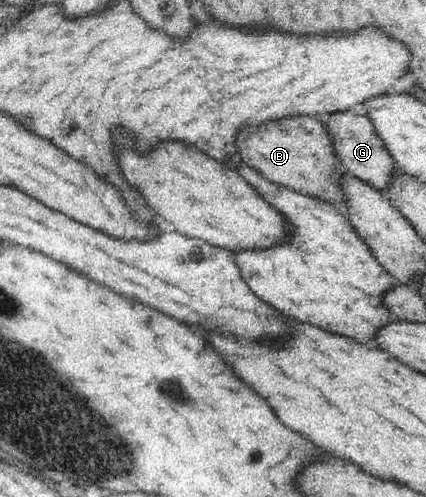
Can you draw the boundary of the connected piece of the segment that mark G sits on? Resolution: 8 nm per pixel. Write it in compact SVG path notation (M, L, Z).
M360 110L335 112L331 113L329 120L325 122L325 127L330 133L330 138L333 138L334 152L343 169L376 190L385 190L393 170L400 168L389 155L389 150L384 146L382 139L376 134L372 119Z

